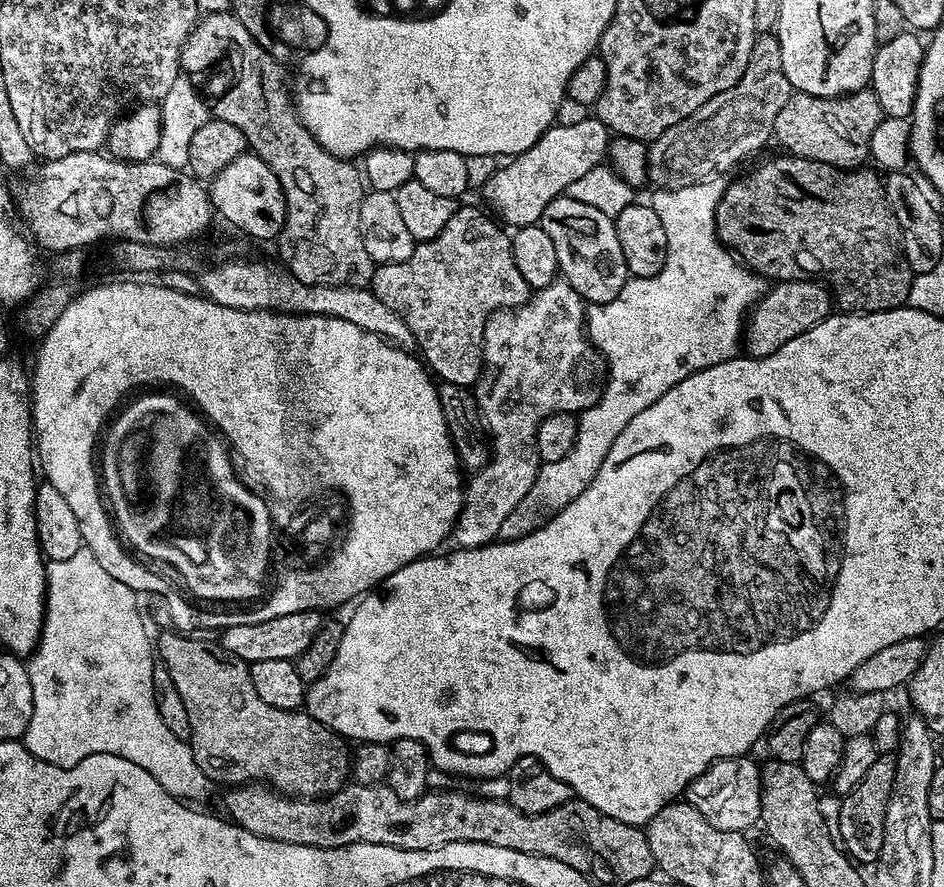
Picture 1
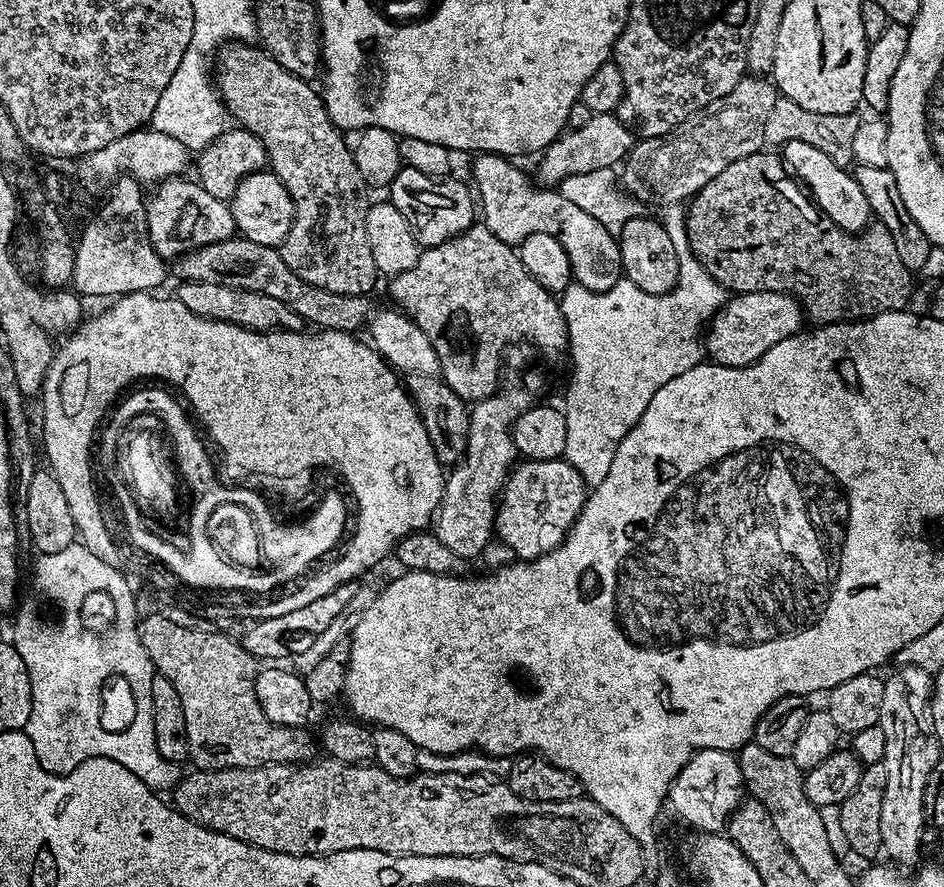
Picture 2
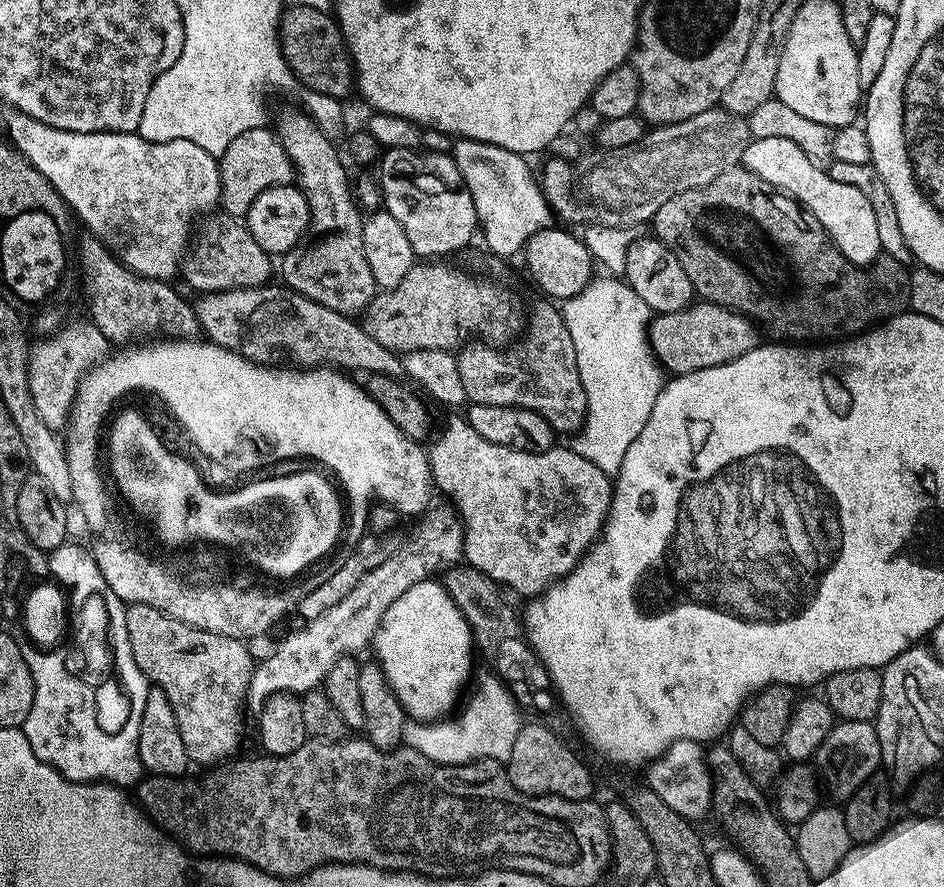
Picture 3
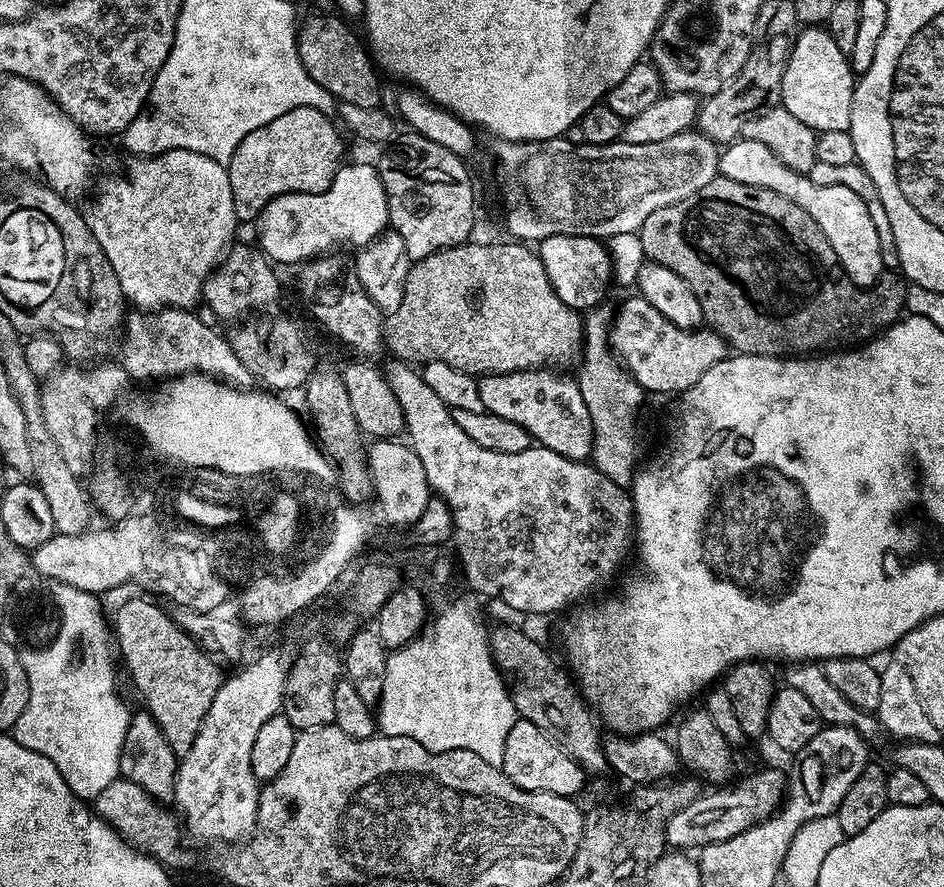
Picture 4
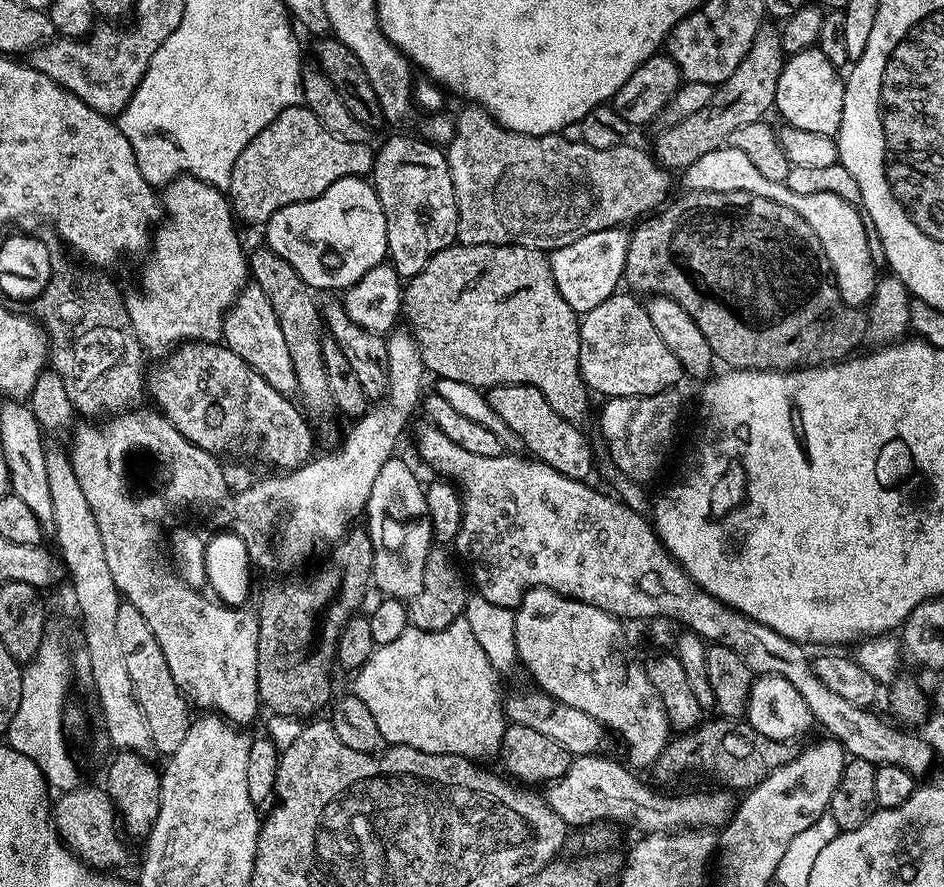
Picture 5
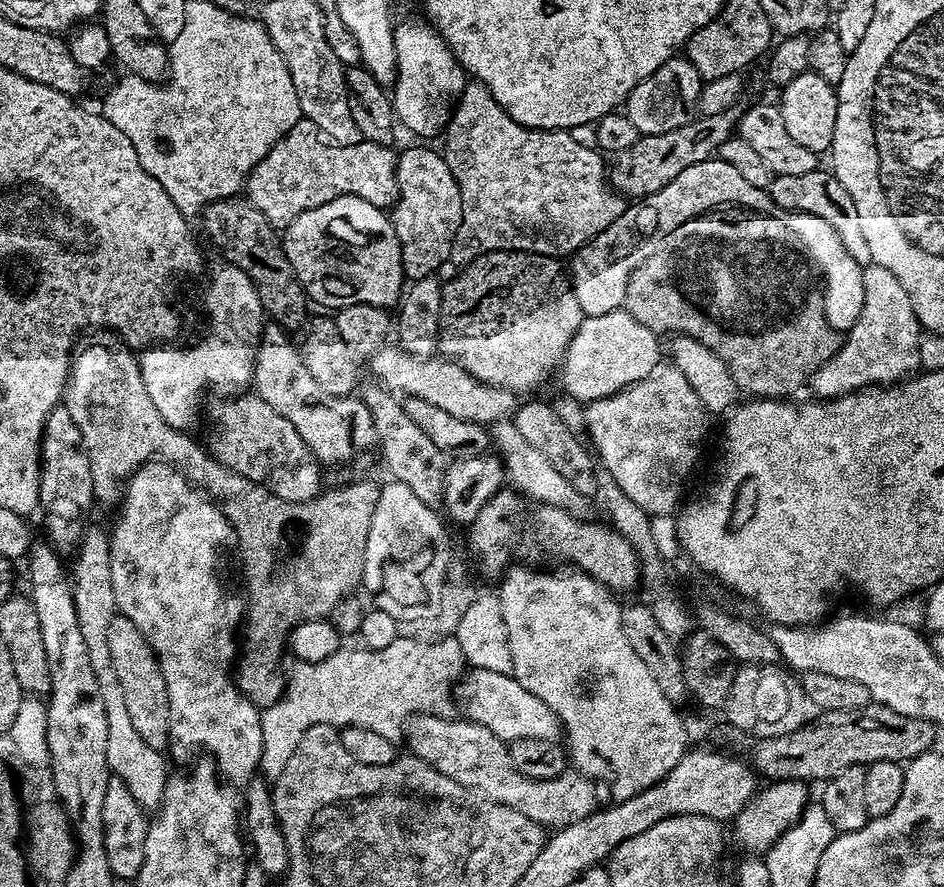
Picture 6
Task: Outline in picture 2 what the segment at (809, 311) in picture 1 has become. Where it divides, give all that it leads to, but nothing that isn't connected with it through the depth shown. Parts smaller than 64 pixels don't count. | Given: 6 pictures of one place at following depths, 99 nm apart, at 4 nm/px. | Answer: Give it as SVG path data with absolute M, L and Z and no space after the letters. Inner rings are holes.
M741 292L733 295L712 317L702 340L702 348L711 363L727 368L745 368L758 362L770 346L778 346L778 342L801 331L805 324L806 313L791 292Z

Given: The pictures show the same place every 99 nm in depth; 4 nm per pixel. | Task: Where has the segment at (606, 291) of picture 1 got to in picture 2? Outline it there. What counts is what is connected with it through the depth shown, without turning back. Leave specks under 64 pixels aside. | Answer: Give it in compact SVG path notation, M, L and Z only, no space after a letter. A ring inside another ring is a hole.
M481 153L477 155L473 160L475 160L472 166L472 176L476 180L476 184L474 183L476 194L478 197L478 202L482 204L482 222L484 226L491 230L492 233L496 234L498 238L502 239L502 241L507 244L518 246L522 241L524 241L530 234L534 232L542 232L546 234L550 234L551 236L558 236L559 241L562 242L563 249L566 250L567 257L570 260L572 276L575 280L575 283L585 286L588 290L594 290L595 292L605 292L610 289L610 287L617 284L617 282L622 278L623 268L621 266L621 252L619 241L617 237L611 234L593 215L587 214L586 210L581 210L574 202L569 202L566 198L562 198L559 191L556 191L552 188L537 188L532 184L531 178L522 170L520 170L511 159L507 157L502 157L497 155L496 153Z

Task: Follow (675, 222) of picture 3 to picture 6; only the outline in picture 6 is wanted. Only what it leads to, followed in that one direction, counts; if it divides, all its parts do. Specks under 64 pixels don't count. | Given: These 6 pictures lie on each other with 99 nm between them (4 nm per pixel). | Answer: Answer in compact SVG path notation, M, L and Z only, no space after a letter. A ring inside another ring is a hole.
M724 206L719 210L704 212L700 216L695 216L694 219L686 221L685 224L675 228L668 236L663 237L647 253L630 274L630 282L626 286L626 298L622 308L623 311L629 312L634 318L638 318L638 322L642 322L642 326L646 326L651 332L681 334L702 342L702 346L706 346L714 354L718 354L718 358L722 358L722 362L726 362L737 389L744 391L745 388L746 391L750 392L748 394L751 397L788 398L791 397L791 392L798 391L803 384L805 387L826 361L834 358L834 354L840 349L842 343L841 333L832 328L826 318L821 277L817 275L814 268L814 273L812 273L811 267L813 268L813 265L806 255L805 245L800 237L796 235L796 229L792 227L787 219L779 220L776 214L758 212L739 206Z

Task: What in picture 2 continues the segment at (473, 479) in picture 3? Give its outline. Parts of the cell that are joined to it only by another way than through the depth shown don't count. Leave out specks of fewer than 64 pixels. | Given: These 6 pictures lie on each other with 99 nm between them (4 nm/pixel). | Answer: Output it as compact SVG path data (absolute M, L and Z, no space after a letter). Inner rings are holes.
M563 458L558 460L524 460L523 462L517 463L512 471L508 473L508 480L504 483L504 491L501 492L498 497L498 503L496 506L496 526L494 532L498 537L499 543L503 544L509 553L513 552L513 557L521 560L534 561L538 559L539 556L544 556L547 552L556 548L567 538L568 532L574 526L574 522L578 518L578 514L582 510L585 500L588 499L589 491L590 489L588 485L585 484L582 476L578 474L578 470L574 470L574 466L570 466L567 460Z

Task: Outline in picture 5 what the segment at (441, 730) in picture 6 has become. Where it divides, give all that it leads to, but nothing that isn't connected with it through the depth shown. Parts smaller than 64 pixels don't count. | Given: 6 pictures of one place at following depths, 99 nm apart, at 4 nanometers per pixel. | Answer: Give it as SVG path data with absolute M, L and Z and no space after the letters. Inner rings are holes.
M600 755L575 757L566 774L547 785L546 799L550 810L554 810L554 814L558 814L569 829L579 830L589 824L611 822L617 826L629 824L632 828L641 828L644 834L720 830L732 819L736 810L737 801L732 800L733 793L728 790L719 790L713 796L684 796L681 800L667 800L662 793L655 792L660 790L651 783L643 784L631 767Z

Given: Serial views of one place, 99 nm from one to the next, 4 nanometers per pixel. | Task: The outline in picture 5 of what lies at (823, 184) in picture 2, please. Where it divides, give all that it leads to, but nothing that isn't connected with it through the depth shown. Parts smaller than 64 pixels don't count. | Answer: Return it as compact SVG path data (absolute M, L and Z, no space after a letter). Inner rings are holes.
M727 146L718 150L710 150L710 154L702 154L698 162L683 169L685 189L688 192L749 192L762 198L770 198L782 206L790 206L803 220L810 230L818 234L818 242L822 242L822 250L826 250L826 258L832 267L832 274L842 298L851 308L867 305L876 289L878 273L872 261L872 248L868 245L870 228L857 205L838 198L838 194L823 192L822 194L797 194L790 190L787 182L770 182L750 162L742 150L734 150Z

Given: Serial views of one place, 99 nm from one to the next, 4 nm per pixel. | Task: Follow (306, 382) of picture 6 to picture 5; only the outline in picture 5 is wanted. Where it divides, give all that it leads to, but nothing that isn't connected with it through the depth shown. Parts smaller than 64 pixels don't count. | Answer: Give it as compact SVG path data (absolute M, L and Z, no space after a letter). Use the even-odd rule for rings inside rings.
M248 282L240 289L236 301L229 306L227 314L224 315L221 339L234 354L238 354L244 362L256 370L274 390L285 394L297 391L294 364L286 348L285 335L282 334L278 317L274 314L274 307L266 298L262 286L255 282Z

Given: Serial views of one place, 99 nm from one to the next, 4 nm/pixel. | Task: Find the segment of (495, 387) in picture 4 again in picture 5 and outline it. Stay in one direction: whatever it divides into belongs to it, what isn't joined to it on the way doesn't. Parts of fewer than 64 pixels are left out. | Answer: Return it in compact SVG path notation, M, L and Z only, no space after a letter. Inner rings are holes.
M503 384L487 389L486 395L490 410L494 410L494 414L498 414L498 418L502 418L502 422L506 422L514 434L518 434L521 445L525 449L528 447L527 451L535 459L549 464L560 474L566 474L566 478L589 479L588 475L592 472L592 448L587 438L580 433L581 429L577 425L556 413L542 390L525 384Z

